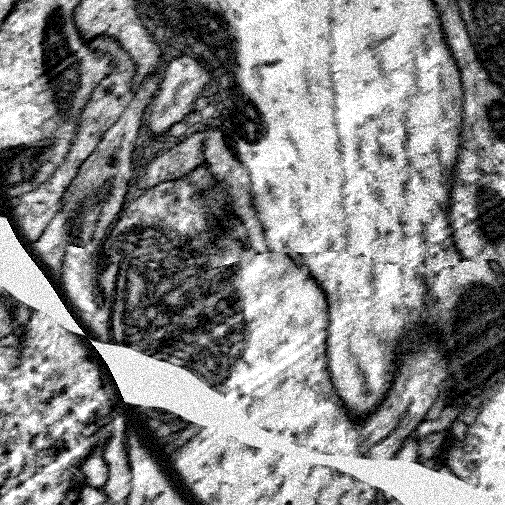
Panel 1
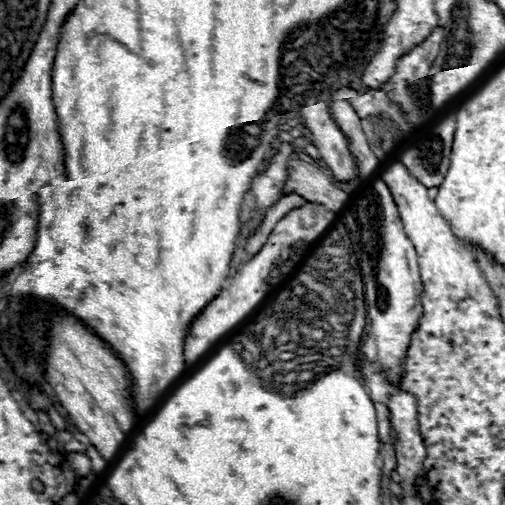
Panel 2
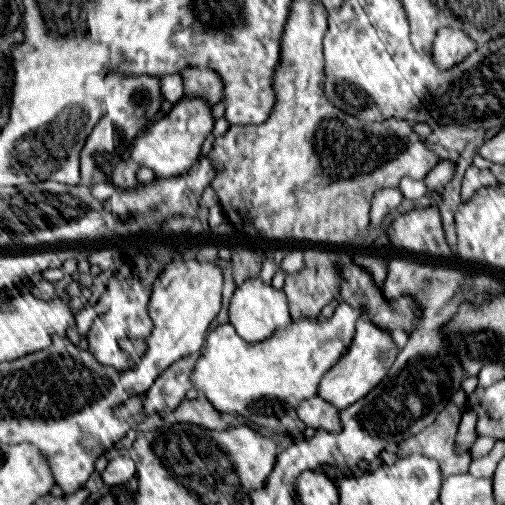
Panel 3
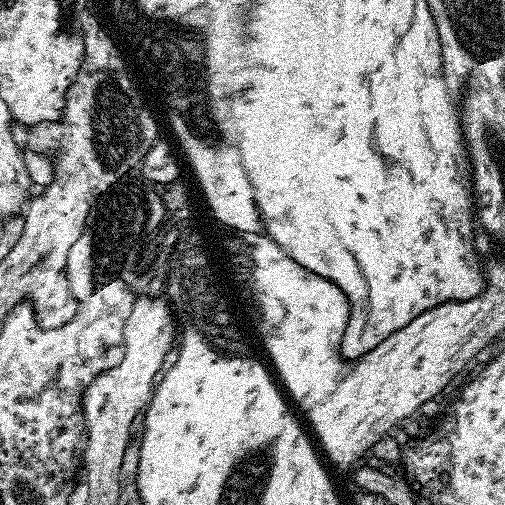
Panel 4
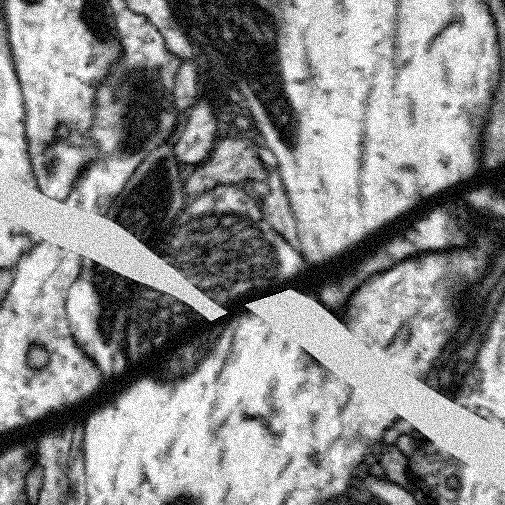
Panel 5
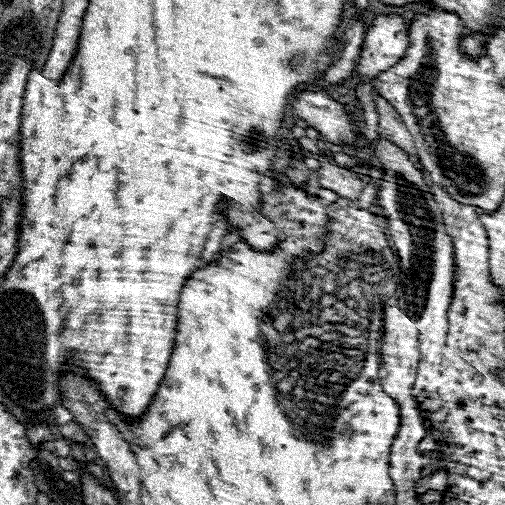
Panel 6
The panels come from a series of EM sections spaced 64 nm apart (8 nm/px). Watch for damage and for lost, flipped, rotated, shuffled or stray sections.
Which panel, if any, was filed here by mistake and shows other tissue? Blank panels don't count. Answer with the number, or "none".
3

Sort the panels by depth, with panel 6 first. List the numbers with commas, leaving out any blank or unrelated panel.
6, 1, 2, 5, 4

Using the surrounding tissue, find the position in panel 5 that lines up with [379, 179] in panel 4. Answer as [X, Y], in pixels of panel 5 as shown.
[385, 184]

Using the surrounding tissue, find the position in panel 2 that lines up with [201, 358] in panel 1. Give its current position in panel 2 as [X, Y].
[277, 355]

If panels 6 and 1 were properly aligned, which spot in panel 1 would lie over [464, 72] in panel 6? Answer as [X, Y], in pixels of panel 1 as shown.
[16, 63]

